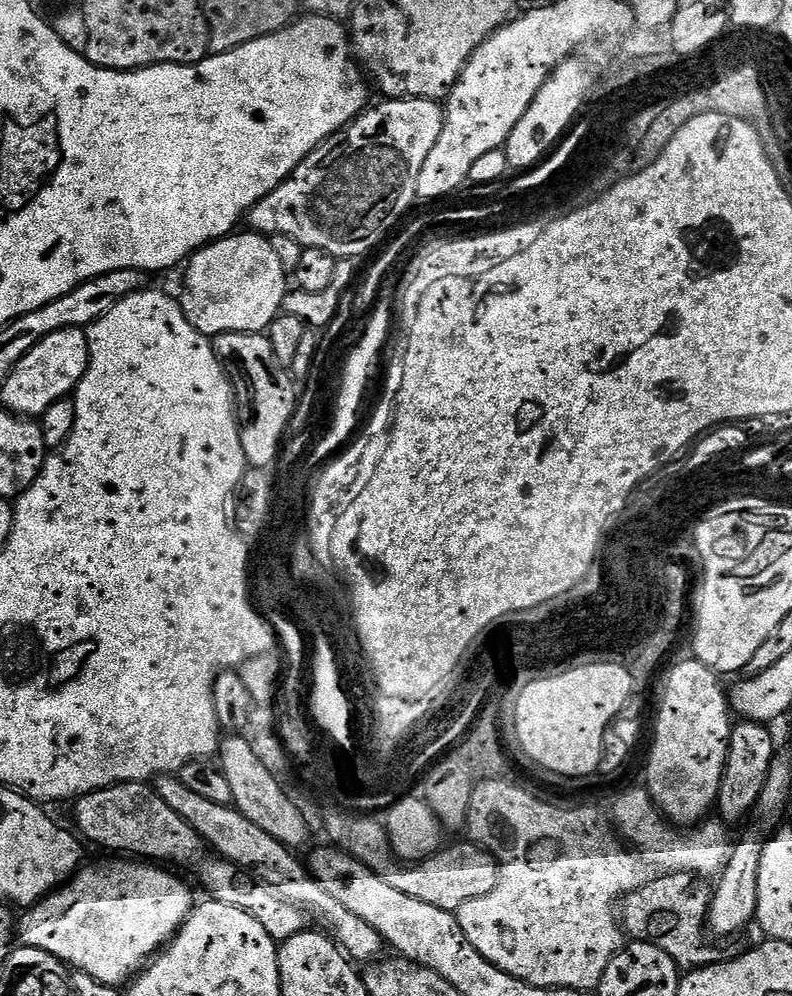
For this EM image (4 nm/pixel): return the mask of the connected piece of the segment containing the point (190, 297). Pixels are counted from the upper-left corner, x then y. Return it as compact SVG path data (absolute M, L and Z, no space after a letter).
M243 231L199 248L183 269L182 307L190 326L203 336L215 338L224 332L263 333L273 318L281 315L284 296L290 291L289 273L285 272L269 237Z

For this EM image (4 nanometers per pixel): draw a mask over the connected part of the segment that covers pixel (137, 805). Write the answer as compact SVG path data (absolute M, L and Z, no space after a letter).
M144 782L115 784L79 797L74 807L76 824L81 832L79 835L85 841L88 839L100 848L109 848L112 854L127 854L132 858L163 862L168 866L181 864L188 868L197 863L196 876L200 879L201 886L208 891L207 895L218 902L226 902L226 906L238 906L238 910L246 910L250 918L258 918L258 923L273 940L283 942L294 934L305 931L306 913L303 908L281 900L274 889L259 883L255 876L245 872L237 864L219 858L200 860L204 852L206 853L204 841L185 820L178 818L178 814L170 810L170 806L166 806L166 802L162 802L162 798L156 795L155 787Z

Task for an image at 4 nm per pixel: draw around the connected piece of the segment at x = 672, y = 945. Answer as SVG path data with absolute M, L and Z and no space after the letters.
M674 872L660 874L649 879L647 884L636 888L629 896L624 897L618 908L618 919L627 935L633 941L641 940L650 946L658 946L658 950L666 950L670 958L674 958L676 967L681 970L704 968L706 965L718 964L724 958L723 953L704 944L708 909L713 898L713 885L705 877L694 878L691 872Z

